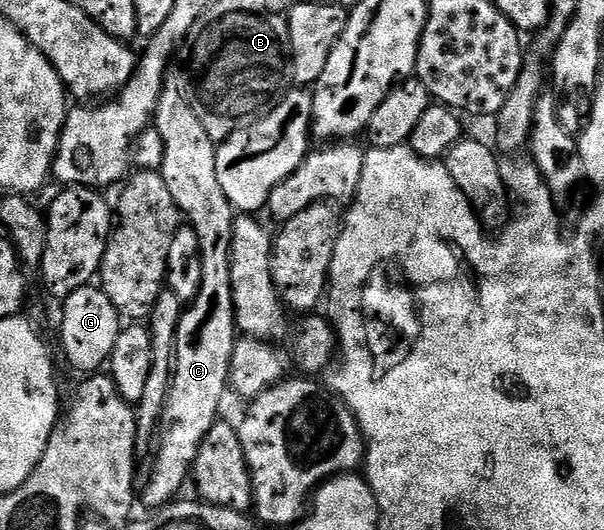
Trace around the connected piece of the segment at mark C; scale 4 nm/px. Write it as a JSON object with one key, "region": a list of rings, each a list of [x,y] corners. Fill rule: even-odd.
{"region":[[[177,68],[166,71],[166,78],[162,81],[162,91],[158,108],[154,113],[153,129],[160,132],[164,140],[164,160],[160,167],[161,176],[164,178],[168,189],[172,192],[172,200],[175,202],[181,217],[196,232],[196,240],[200,240],[200,256],[202,267],[200,268],[200,292],[182,311],[182,319],[176,328],[176,348],[174,349],[174,372],[170,375],[170,387],[168,388],[168,400],[164,404],[164,412],[160,416],[156,445],[154,450],[154,463],[150,466],[150,479],[146,487],[141,487],[140,502],[147,506],[147,511],[160,510],[169,506],[179,497],[182,485],[187,485],[191,477],[194,461],[200,452],[200,444],[204,436],[220,420],[218,414],[222,410],[222,401],[228,394],[230,381],[230,365],[232,364],[232,352],[238,342],[240,331],[238,323],[234,320],[234,301],[232,300],[232,264],[230,253],[232,252],[232,232],[236,211],[228,196],[224,196],[224,188],[220,188],[220,180],[216,180],[216,143],[208,136],[208,128],[200,124],[200,116],[196,116],[196,108],[190,103],[190,87],[185,73]]]}

